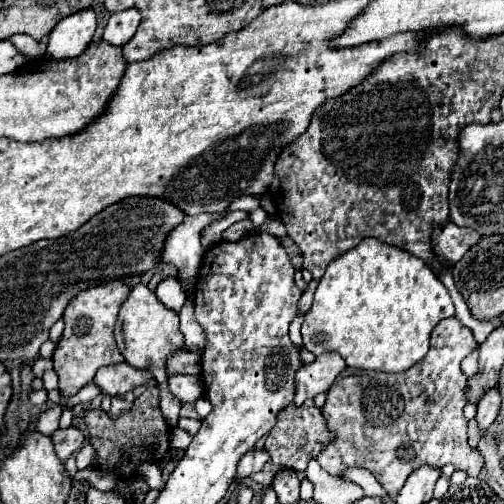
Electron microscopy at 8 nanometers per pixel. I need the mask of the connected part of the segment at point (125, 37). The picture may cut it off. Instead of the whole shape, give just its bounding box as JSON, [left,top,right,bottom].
[104,8,140,46]

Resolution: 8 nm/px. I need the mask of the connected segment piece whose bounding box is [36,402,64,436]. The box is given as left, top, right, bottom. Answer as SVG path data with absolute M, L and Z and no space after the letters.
M60 402L60 404L56 404L56 406L43 412L38 418L38 424L36 424L38 430L46 436L52 436L54 430L58 430L58 420L60 420L62 410L64 410L64 402Z

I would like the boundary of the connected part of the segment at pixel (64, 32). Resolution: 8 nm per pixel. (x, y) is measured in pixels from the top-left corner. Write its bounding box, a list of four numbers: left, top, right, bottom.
[46,10,96,60]

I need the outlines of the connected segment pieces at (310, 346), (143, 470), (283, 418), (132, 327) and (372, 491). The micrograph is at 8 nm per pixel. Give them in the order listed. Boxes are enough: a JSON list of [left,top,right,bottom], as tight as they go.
[[302,238,454,372],[138,462,162,490],[266,400,332,472],[116,284,182,428],[340,466,386,498]]

